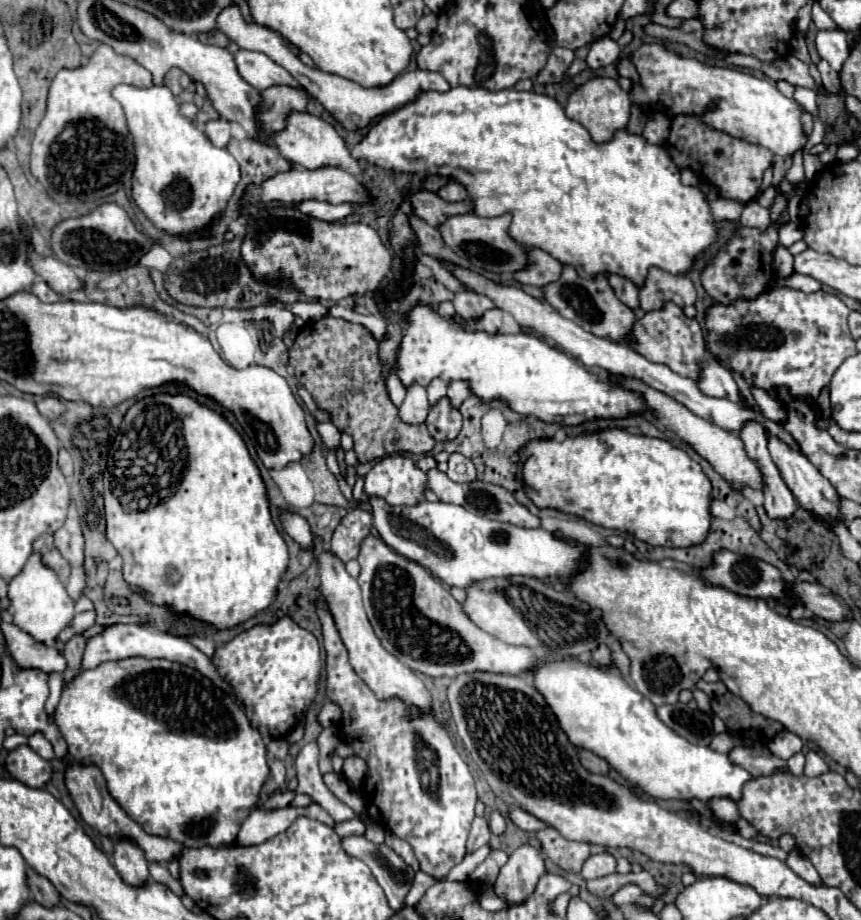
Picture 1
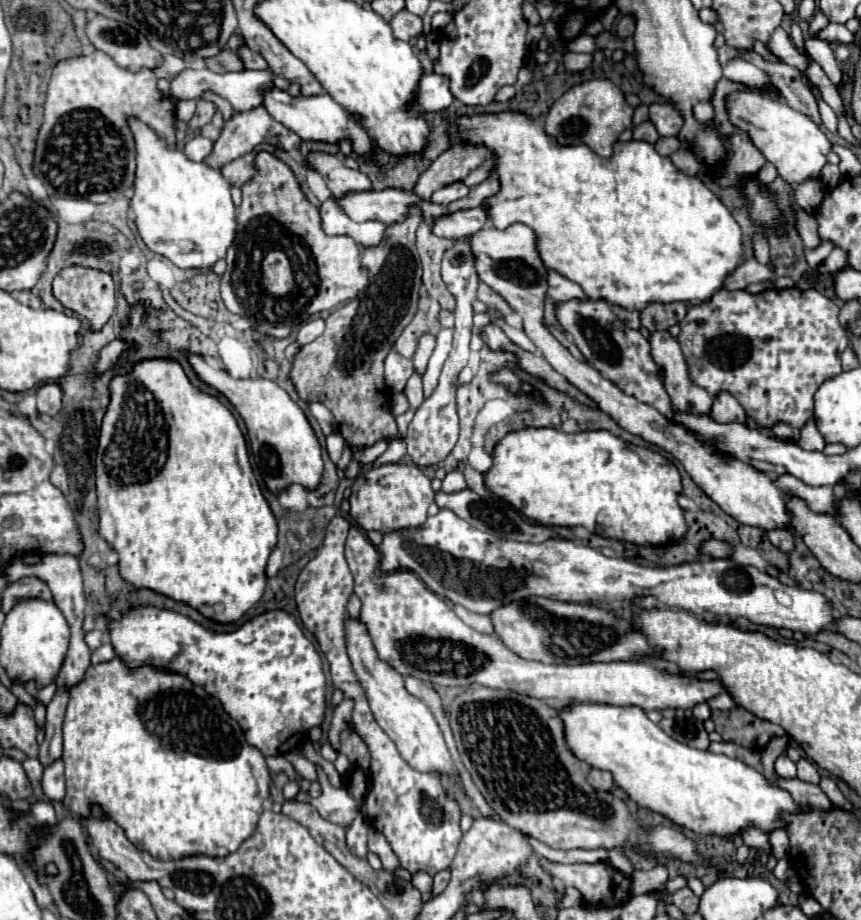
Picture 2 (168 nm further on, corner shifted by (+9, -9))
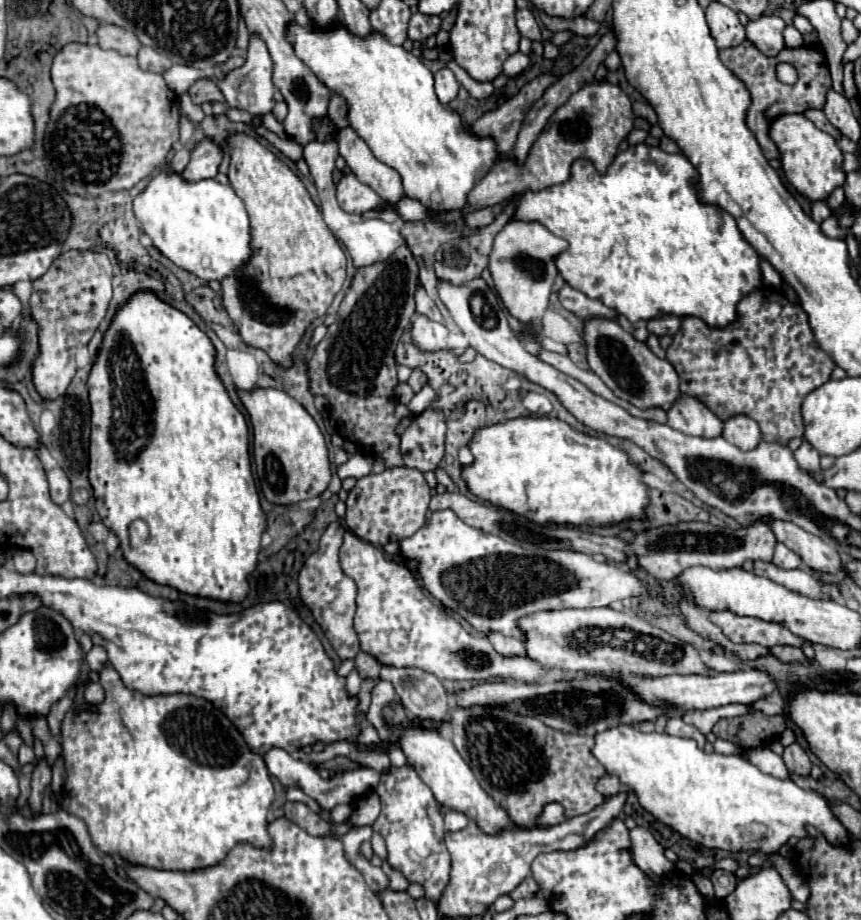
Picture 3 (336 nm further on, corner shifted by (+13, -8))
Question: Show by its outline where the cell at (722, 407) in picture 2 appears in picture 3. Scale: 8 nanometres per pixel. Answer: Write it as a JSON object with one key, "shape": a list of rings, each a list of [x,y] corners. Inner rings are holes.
{"shape":[[[735,415],[735,417],[727,419],[723,437],[729,443],[735,443],[735,447],[739,447],[741,451],[749,451],[751,447],[757,447],[763,439],[759,425],[747,415]]]}

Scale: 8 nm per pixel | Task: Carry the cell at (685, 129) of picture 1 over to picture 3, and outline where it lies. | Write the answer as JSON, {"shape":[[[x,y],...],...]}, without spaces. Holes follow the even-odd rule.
{"shape":[[[745,39],[737,47],[721,49],[719,51],[719,59],[741,81],[745,81],[745,85],[749,87],[753,101],[751,101],[751,107],[747,111],[747,125],[755,133],[755,137],[757,137],[757,141],[759,141],[765,157],[767,159],[779,159],[779,149],[777,149],[777,145],[769,137],[769,127],[771,127],[771,123],[779,115],[803,113],[803,111],[807,111],[807,107],[811,107],[811,109],[823,109],[825,95],[827,95],[827,91],[831,87],[831,77],[829,77],[827,65],[825,65],[825,55],[821,51],[813,49],[813,47],[799,47],[799,49],[785,47],[777,57],[767,57],[749,39]],[[779,61],[785,61],[785,63],[791,63],[791,65],[797,67],[799,81],[795,85],[785,85],[785,83],[777,81],[777,77],[775,77],[775,65]]]}

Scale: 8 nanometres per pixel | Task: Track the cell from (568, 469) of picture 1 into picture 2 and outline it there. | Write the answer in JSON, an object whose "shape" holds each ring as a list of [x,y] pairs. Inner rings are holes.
{"shape":[[[523,428],[509,432],[495,448],[493,468],[485,474],[485,484],[521,514],[545,526],[583,526],[593,534],[637,546],[671,544],[683,540],[687,534],[683,508],[677,504],[683,486],[675,464],[665,460],[659,452],[619,440],[607,430],[563,434],[555,428]]]}

